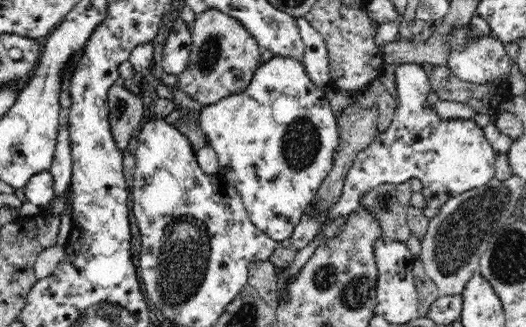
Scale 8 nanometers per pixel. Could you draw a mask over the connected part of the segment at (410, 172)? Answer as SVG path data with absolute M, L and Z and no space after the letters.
M404 63L396 66L394 71L394 83L396 95L398 95L397 109L390 127L380 132L364 151L356 157L349 174L345 178L341 200L332 205L328 210L330 218L334 216L348 216L357 213L362 208L359 205L359 197L366 190L376 187L378 184L399 184L412 179L418 179L423 184L423 195L427 199L427 208L424 214L430 219L437 209L449 198L468 191L495 177L495 149L488 142L485 132L474 120L466 119L441 119L436 111L427 104L428 94L432 91L430 78L424 67L418 64Z

